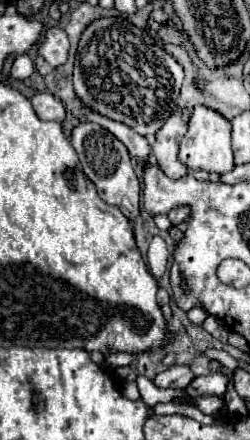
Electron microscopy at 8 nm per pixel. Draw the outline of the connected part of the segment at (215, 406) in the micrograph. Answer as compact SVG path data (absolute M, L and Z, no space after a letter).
M204 396L204 398L196 398L194 404L204 414L216 414L216 412L220 412L224 408L224 398L220 398L220 396Z

